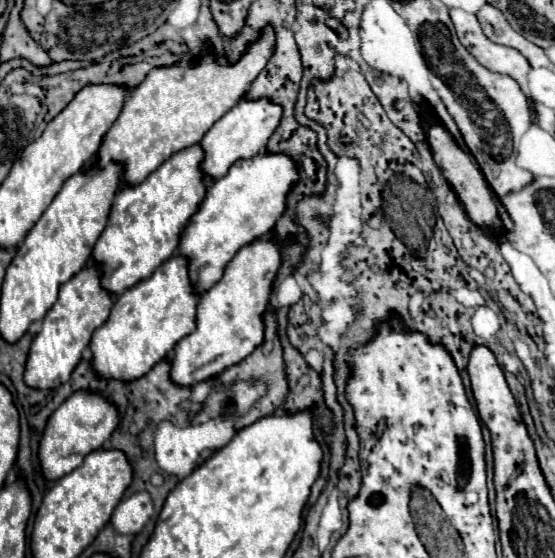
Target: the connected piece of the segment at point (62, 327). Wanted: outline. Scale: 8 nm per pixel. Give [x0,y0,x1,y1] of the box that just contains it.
[24,264,114,390]

